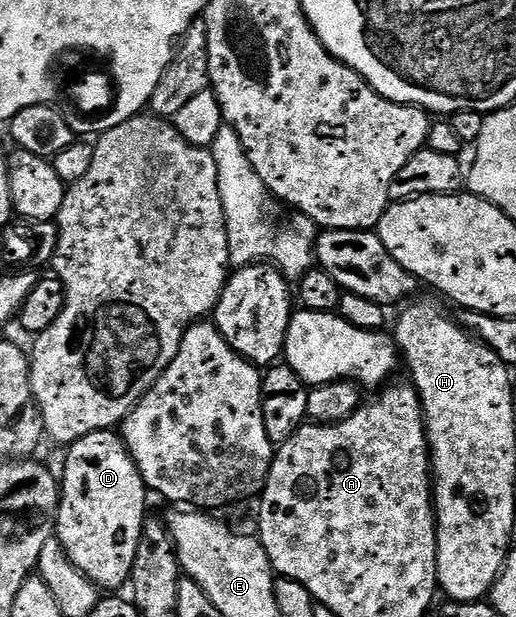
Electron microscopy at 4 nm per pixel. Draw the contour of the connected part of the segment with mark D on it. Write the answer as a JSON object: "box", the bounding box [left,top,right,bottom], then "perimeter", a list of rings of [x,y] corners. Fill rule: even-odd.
{"box":[54,430,149,593],"perimeter":[[[114,430],[89,433],[70,444],[68,451],[71,452],[63,463],[63,475],[61,471],[59,509],[55,517],[54,534],[75,568],[99,590],[113,593],[131,578],[133,557],[137,557],[137,545],[143,532],[143,520],[149,515],[149,492],[133,457],[127,452],[122,434]]]}

